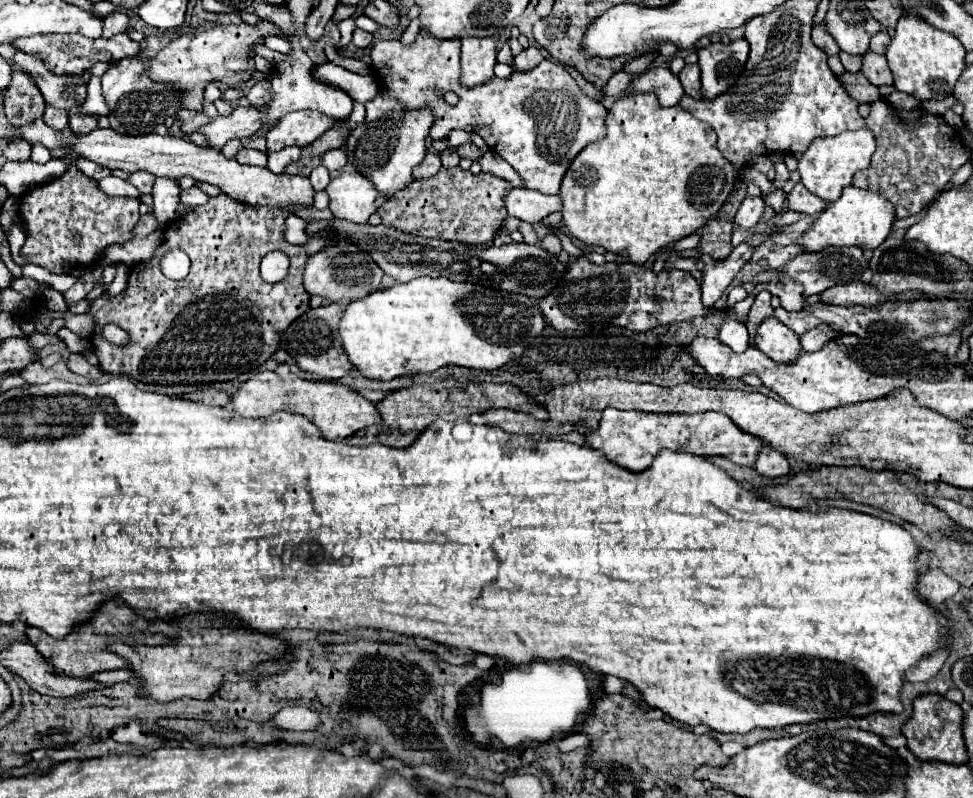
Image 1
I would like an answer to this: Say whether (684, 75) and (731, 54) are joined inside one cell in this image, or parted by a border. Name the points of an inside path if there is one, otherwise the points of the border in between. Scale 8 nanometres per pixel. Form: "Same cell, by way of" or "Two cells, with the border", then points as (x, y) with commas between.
Two cells, with the border (698, 63), (701, 71), (702, 99)

